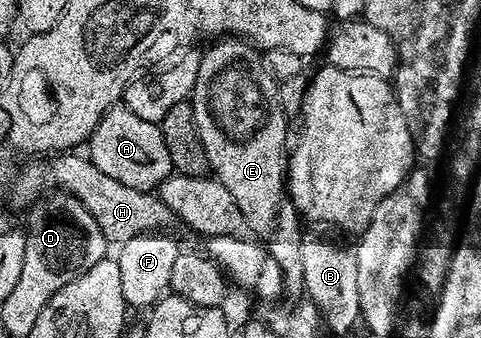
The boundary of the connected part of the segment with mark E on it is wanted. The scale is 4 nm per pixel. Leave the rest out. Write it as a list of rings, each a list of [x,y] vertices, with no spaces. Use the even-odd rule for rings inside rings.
[[[221,38],[213,44],[209,49],[201,52],[201,61],[199,62],[199,78],[195,78],[195,86],[191,103],[193,105],[193,113],[195,114],[195,126],[199,134],[199,142],[203,142],[203,150],[207,154],[207,162],[209,163],[209,171],[223,186],[227,186],[231,198],[235,198],[239,211],[242,212],[243,218],[247,218],[247,224],[251,226],[253,236],[266,248],[271,254],[271,258],[275,258],[275,262],[279,262],[279,270],[283,274],[283,282],[285,283],[284,295],[297,296],[293,298],[301,298],[305,296],[305,283],[303,282],[303,242],[305,236],[301,232],[302,217],[297,211],[297,207],[293,204],[293,199],[289,197],[289,189],[287,187],[287,141],[291,136],[291,124],[287,119],[281,99],[277,93],[279,84],[273,79],[271,73],[265,68],[265,61],[262,53],[254,48],[252,43],[246,42],[240,38]]]

